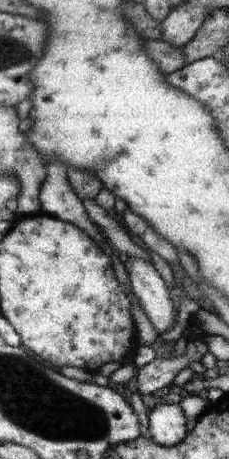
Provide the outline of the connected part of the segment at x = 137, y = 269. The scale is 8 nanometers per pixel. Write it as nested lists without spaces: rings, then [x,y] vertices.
[[[129,257],[124,262],[130,283],[132,284],[132,292],[139,298],[145,314],[153,326],[160,334],[170,330],[175,326],[175,311],[173,301],[169,299],[169,287],[165,283],[163,276],[157,271],[157,263],[149,262],[139,257]]]

